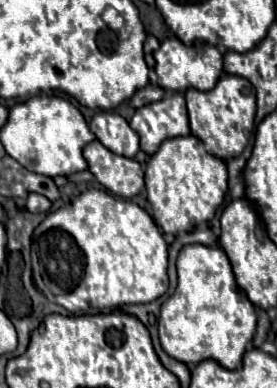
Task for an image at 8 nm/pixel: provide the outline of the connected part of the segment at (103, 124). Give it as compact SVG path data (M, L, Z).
M109 111L97 113L91 119L89 129L109 151L117 155L133 159L135 153L139 151L139 135L117 113L109 113Z

